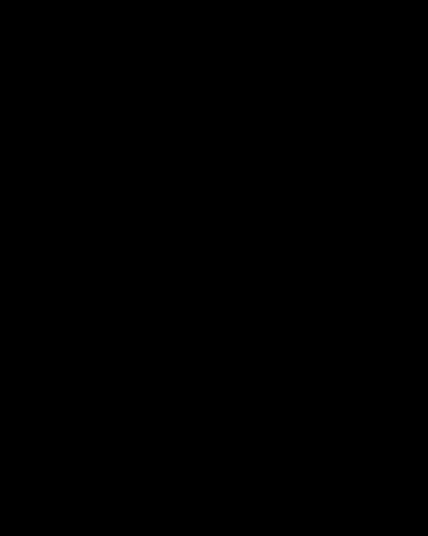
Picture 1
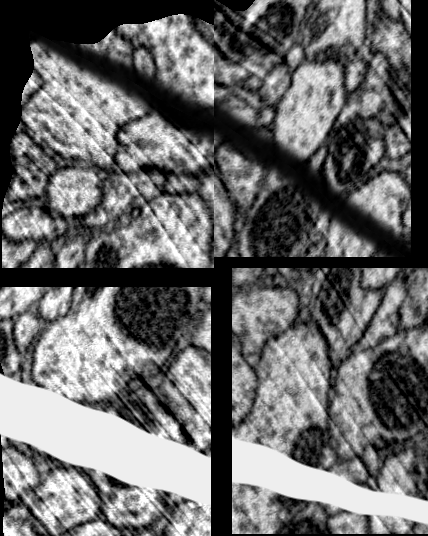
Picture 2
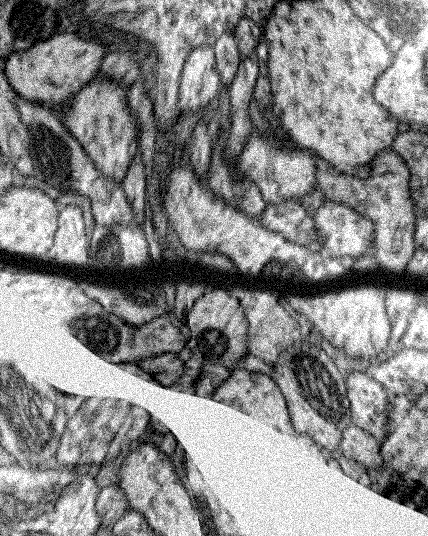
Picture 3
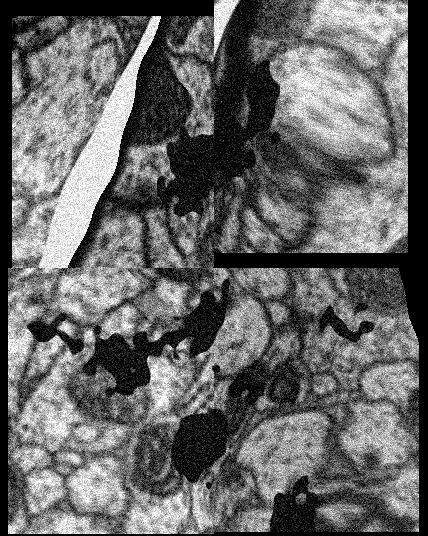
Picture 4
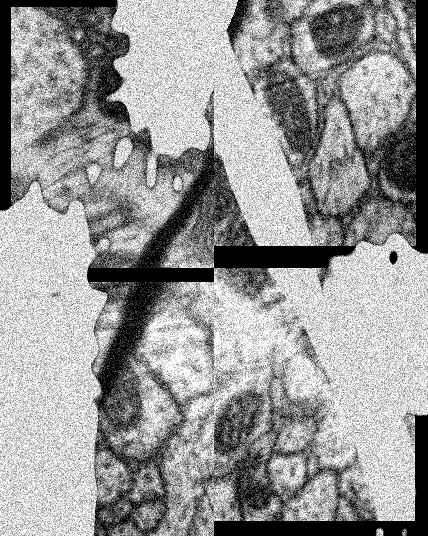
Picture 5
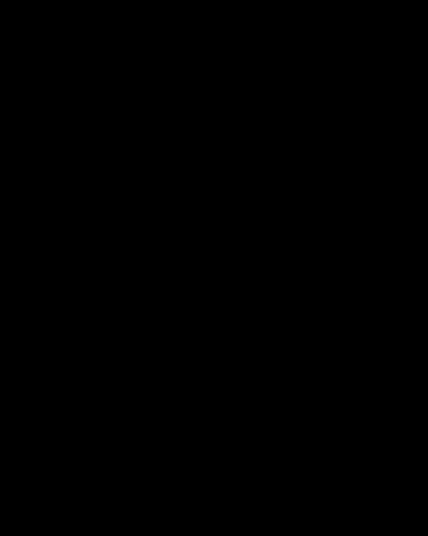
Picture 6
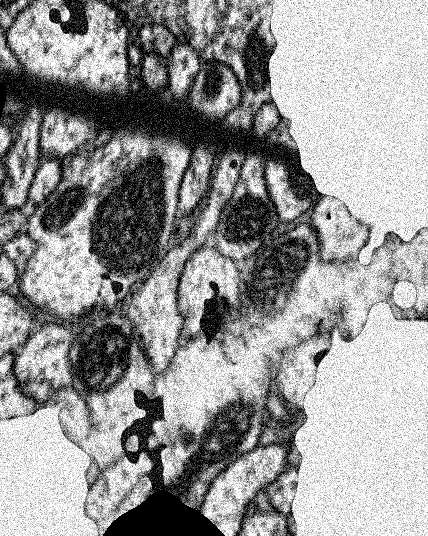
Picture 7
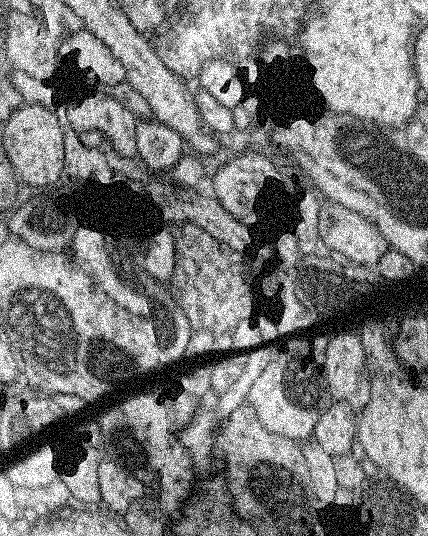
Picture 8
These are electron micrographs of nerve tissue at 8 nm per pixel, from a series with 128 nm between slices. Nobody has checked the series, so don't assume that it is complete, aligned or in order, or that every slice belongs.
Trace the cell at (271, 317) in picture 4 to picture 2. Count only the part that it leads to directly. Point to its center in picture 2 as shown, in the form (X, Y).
(355, 74)

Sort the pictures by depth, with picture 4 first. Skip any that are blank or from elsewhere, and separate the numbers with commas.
4, 2, 5, 7, 3, 8

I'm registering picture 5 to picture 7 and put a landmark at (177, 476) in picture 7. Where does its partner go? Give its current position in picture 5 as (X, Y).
(213, 511)

